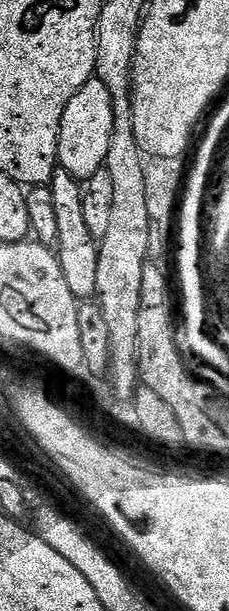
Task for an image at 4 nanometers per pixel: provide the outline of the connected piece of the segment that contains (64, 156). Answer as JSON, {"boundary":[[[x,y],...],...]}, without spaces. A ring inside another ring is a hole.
{"boundary":[[[96,79],[83,83],[83,87],[75,91],[75,99],[67,103],[67,111],[63,111],[57,144],[58,166],[66,169],[76,181],[89,181],[95,171],[105,167],[114,123],[115,111],[111,103],[111,91],[107,91],[105,84]]]}

